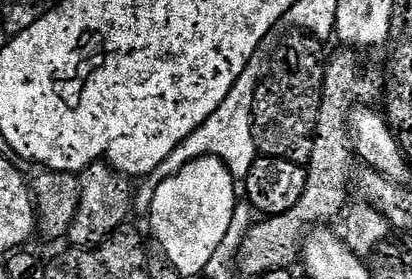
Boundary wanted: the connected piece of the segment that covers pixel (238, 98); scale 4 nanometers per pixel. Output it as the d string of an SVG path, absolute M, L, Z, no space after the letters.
M255 54L253 59L247 64L247 68L239 76L227 97L222 104L216 108L200 125L199 129L191 134L178 148L175 148L171 155L159 164L159 168L155 172L148 175L136 189L134 193L134 211L141 213L141 216L148 215L151 201L154 199L158 185L165 179L169 179L175 172L179 172L180 168L186 166L191 160L199 158L215 158L223 160L227 164L233 178L244 180L256 158L258 158L257 145L254 142L254 132L252 132L254 104L252 103L253 90L258 85L259 78L267 74L262 65L262 56Z

